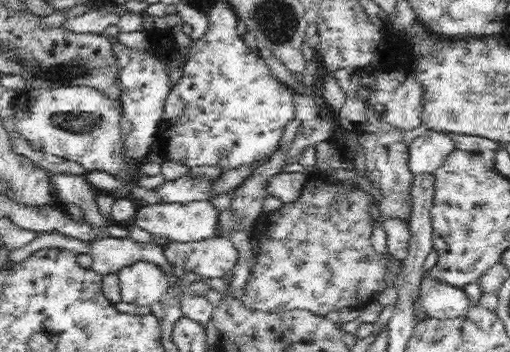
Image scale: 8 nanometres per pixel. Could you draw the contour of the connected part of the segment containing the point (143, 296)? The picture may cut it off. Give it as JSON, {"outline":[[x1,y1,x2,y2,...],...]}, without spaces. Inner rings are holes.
{"outline":[[136,262,118,270,122,301,139,306,152,306,166,292,173,276,158,264]]}

